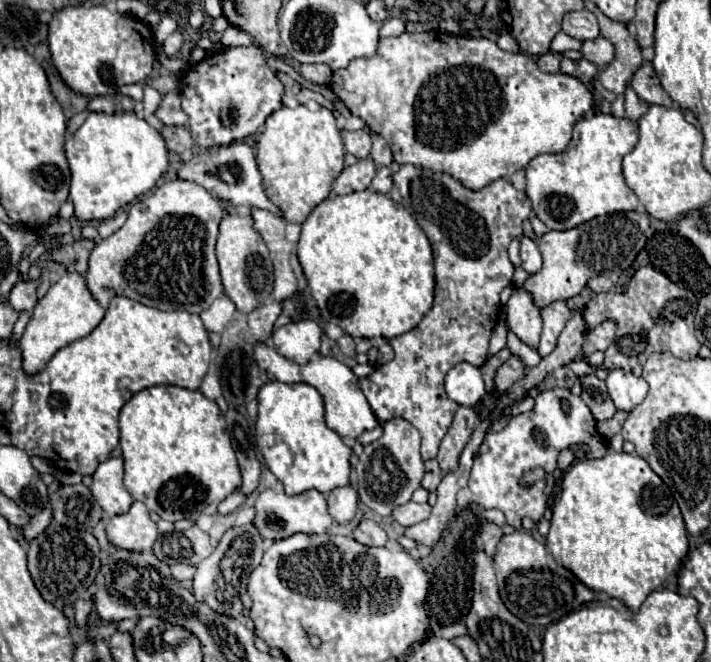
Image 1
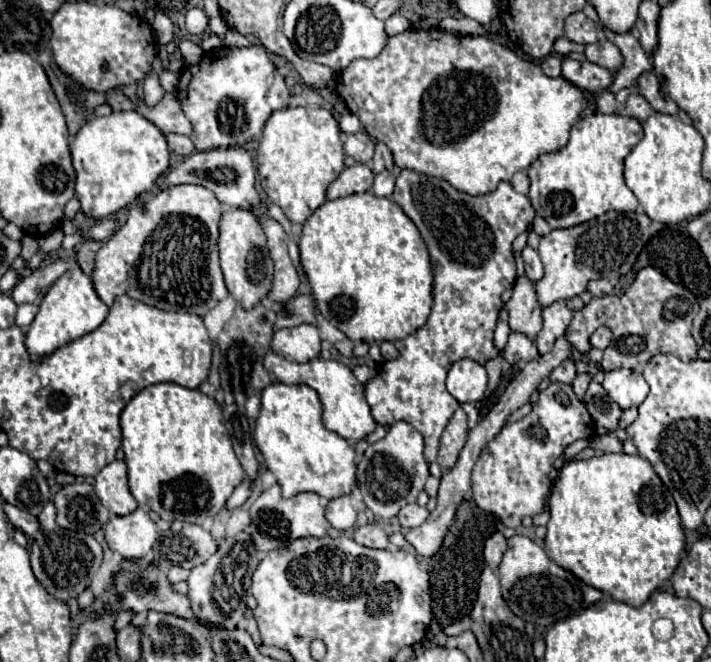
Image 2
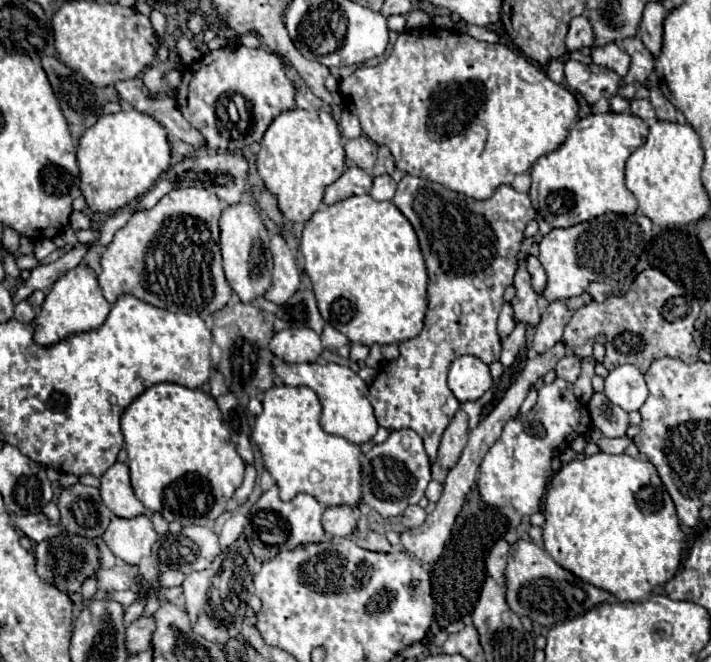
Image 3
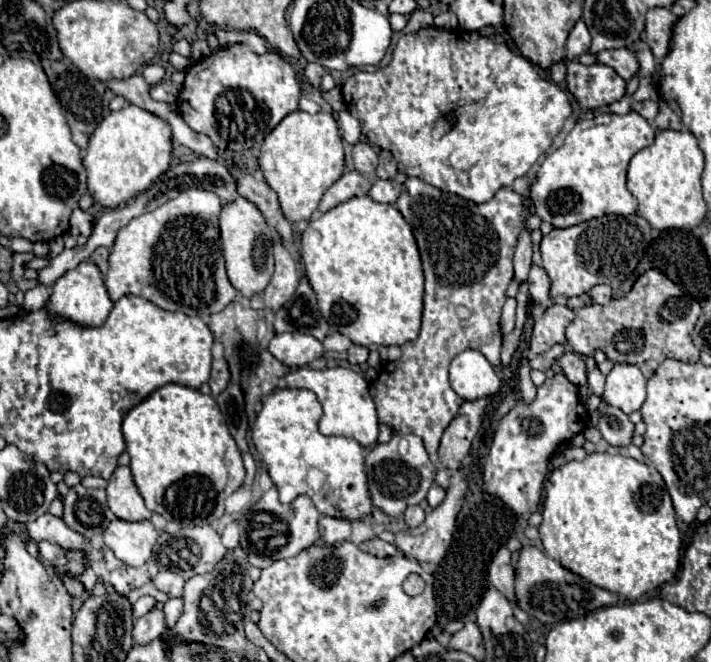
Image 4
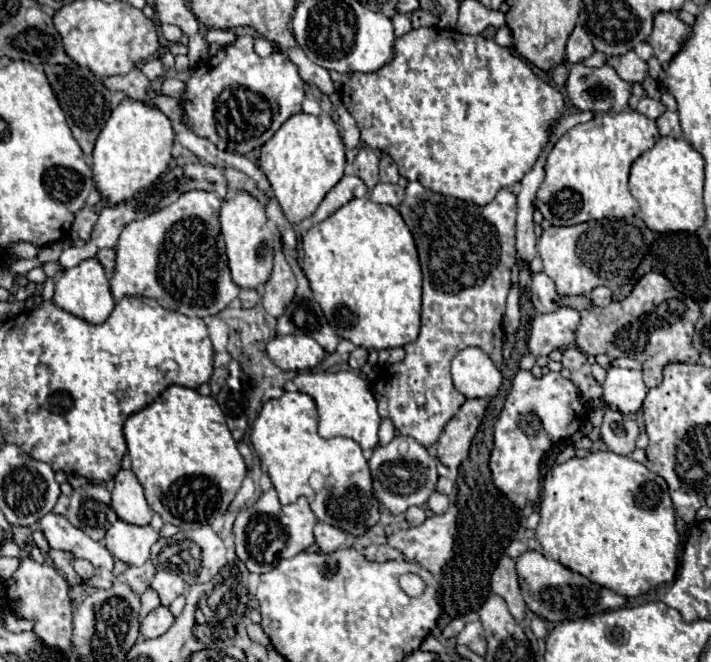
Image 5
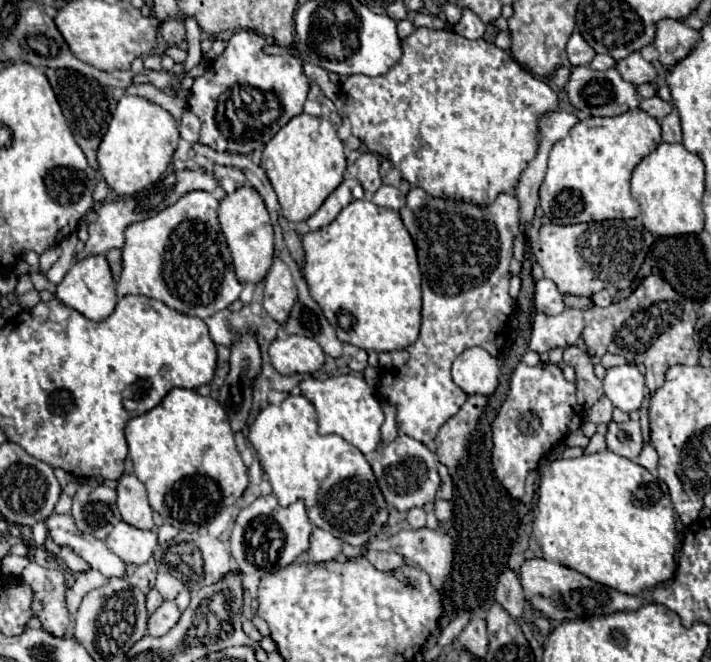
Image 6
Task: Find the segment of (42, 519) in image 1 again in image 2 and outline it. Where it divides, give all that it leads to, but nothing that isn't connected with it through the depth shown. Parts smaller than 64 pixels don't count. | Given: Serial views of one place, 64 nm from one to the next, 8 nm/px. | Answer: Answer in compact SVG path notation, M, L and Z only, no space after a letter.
M48 502L48 504L44 506L44 510L40 512L38 520L40 520L40 526L42 526L46 532L50 532L50 530L56 526L56 506L54 506L52 502Z

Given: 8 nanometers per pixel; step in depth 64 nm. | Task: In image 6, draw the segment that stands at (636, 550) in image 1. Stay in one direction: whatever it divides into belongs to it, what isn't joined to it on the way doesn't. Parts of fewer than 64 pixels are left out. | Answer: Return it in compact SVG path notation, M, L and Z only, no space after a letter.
M604 450L574 460L554 460L542 472L536 508L532 536L540 544L544 558L550 562L564 564L566 568L624 594L638 594L640 590L654 588L670 580L674 574L676 528L670 494L658 476L624 456Z

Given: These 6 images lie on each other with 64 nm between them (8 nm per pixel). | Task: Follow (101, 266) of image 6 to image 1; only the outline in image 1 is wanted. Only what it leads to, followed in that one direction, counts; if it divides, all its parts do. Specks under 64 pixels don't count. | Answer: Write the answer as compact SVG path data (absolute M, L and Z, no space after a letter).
M68 270L66 274L62 274L62 278L50 286L46 296L42 300L38 300L36 308L32 310L32 318L20 338L20 348L22 348L22 356L24 356L24 370L28 374L40 372L46 366L46 362L60 348L68 346L70 342L74 342L78 338L88 336L102 322L104 314L106 314L106 310L90 294L82 274L78 274L76 270Z

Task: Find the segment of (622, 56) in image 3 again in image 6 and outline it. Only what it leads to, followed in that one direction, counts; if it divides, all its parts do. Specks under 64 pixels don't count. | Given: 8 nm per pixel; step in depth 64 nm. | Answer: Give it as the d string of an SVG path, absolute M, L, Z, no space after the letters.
M634 52L624 60L618 60L616 70L626 82L632 82L634 86L640 86L644 82L654 82L658 78L658 70L654 68L654 64L646 62L638 52Z

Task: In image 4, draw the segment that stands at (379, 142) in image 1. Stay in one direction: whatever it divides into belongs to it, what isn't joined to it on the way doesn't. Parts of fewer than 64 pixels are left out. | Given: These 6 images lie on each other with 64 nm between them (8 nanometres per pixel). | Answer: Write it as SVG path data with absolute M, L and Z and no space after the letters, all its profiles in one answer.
M382 150L380 152L380 164L378 164L378 170L376 170L376 176L382 178L382 180L392 180L396 176L396 160L394 156L388 152L388 150Z

